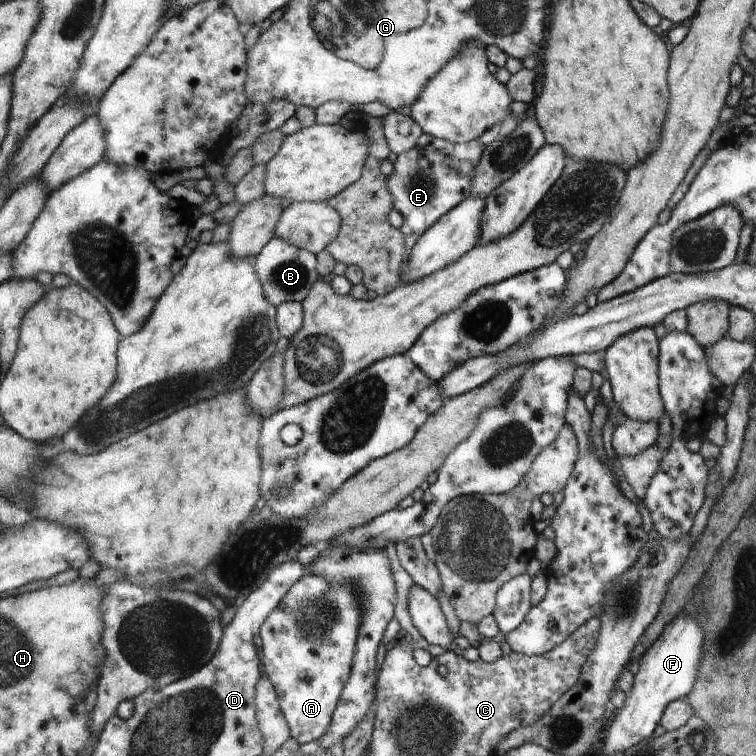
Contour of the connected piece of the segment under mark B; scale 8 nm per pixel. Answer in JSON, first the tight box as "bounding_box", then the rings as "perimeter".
{"bounding_box":[255,237,320,306],"perimeter":[[[272,237],[272,240],[260,250],[255,267],[261,277],[266,296],[276,306],[288,301],[302,302],[308,296],[312,285],[320,278],[316,255],[294,246],[282,237]]]}

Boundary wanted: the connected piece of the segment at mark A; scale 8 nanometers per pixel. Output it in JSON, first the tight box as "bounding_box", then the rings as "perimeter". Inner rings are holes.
{"bounding_box":[261,575,363,744],"perimeter":[[[306,575],[289,590],[261,628],[262,664],[277,694],[280,708],[300,744],[319,741],[332,722],[333,712],[353,665],[356,641],[363,617],[363,604],[357,590],[348,583],[329,581],[324,575]]]}

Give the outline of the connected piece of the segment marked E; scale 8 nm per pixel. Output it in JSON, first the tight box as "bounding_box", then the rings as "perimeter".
{"bounding_box":[388,133,485,261],"perimeter":[[[422,133],[416,144],[400,153],[393,163],[393,172],[388,177],[388,187],[393,196],[393,208],[404,218],[400,232],[405,236],[407,261],[417,240],[450,210],[472,196],[473,172],[481,162],[485,145],[479,139],[467,143],[453,143]]]}

